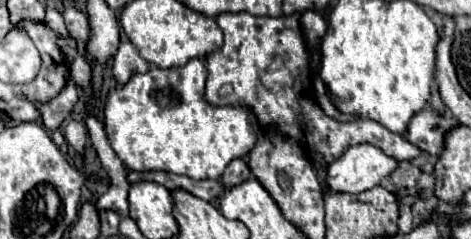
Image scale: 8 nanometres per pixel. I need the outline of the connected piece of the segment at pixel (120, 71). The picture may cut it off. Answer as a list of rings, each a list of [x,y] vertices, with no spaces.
[[[124,42],[120,44],[112,60],[112,72],[118,84],[126,84],[136,72],[148,72],[148,62],[138,54],[138,50],[130,42]]]

